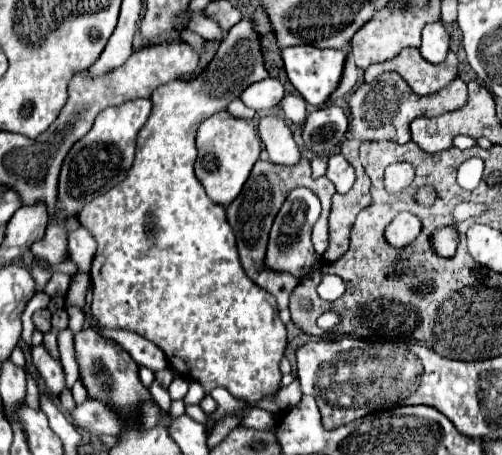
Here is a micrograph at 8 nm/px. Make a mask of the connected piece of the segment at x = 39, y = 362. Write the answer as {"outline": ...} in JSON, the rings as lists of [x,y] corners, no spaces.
{"outline":[[[34,345],[32,347],[32,361],[34,361],[34,367],[36,371],[40,373],[40,377],[44,379],[44,385],[48,389],[50,395],[58,397],[60,391],[64,389],[66,385],[66,379],[64,379],[64,369],[62,369],[62,363],[60,359],[52,357],[48,353],[48,349],[42,345]]]}

